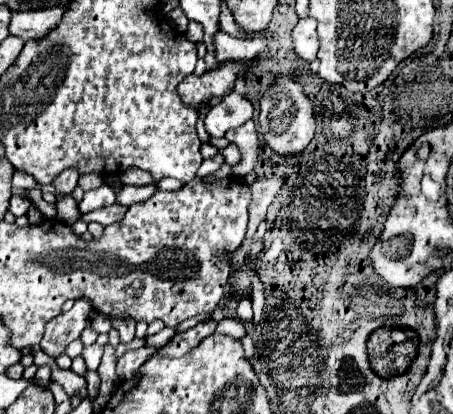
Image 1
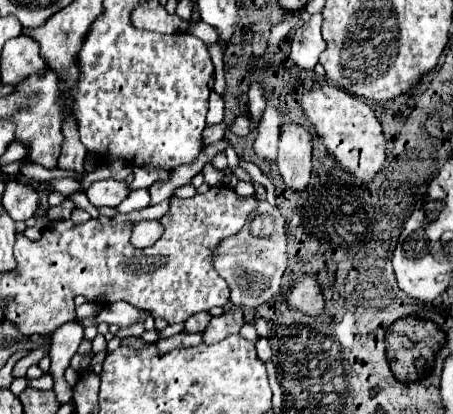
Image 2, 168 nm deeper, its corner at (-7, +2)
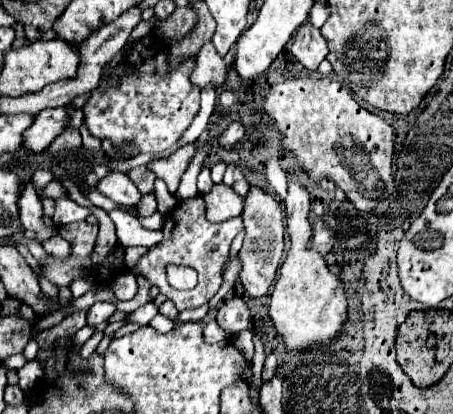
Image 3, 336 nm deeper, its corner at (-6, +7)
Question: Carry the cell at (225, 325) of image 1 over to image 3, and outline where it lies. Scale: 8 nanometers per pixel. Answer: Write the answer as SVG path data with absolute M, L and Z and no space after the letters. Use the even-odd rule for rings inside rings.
M271 353L267 356L264 362L263 370L262 370L262 382L266 383L271 380L271 378L275 375L277 369L277 358L274 353Z

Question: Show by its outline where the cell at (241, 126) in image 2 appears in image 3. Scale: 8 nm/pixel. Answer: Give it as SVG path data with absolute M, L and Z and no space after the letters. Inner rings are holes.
M232 121L232 123L222 131L222 135L218 137L218 143L220 143L220 147L224 147L224 149L234 149L242 137L244 137L244 125L242 125L240 121Z

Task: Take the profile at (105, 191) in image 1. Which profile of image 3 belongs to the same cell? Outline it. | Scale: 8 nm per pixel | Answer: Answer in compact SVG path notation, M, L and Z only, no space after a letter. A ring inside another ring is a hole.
M112 171L108 177L98 181L98 191L120 205L136 205L142 197L130 177L120 171Z

